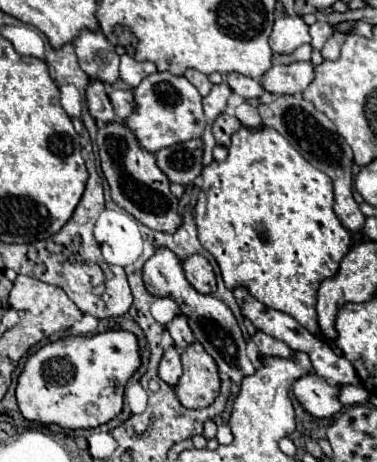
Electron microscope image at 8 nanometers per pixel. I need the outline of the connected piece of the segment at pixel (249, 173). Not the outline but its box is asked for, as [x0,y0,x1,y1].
[193,127,351,339]

